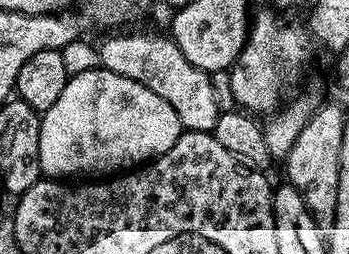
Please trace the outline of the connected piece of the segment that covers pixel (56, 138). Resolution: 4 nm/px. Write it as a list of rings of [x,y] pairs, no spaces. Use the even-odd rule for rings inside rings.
[[[100,68],[72,75],[59,100],[55,100],[51,108],[43,111],[40,121],[41,173],[54,180],[77,180],[82,176],[117,176],[122,172],[140,168],[145,163],[163,156],[163,152],[171,149],[175,140],[179,140],[183,133],[179,116],[175,108],[167,104],[167,100],[155,96],[151,88],[143,88],[143,84],[127,80],[127,76],[115,76],[115,72]]]

